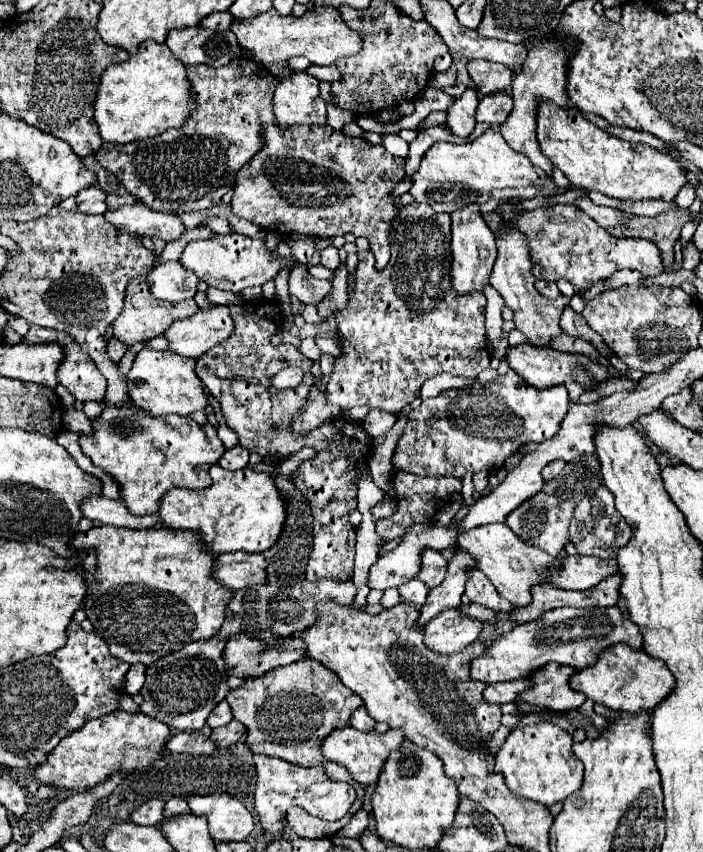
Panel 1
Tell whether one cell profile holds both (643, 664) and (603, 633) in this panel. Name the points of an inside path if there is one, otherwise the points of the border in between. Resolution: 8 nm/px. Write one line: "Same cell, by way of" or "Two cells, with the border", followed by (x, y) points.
Two cells, with the border (575, 671), (580, 671), (585, 667), (596, 664), (600, 652), (604, 648), (612, 646), (612, 644), (625, 642), (633, 649), (642, 649)

